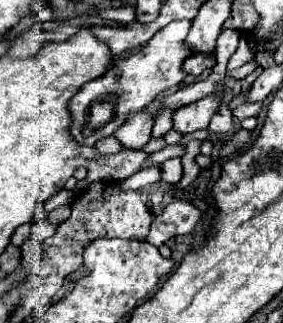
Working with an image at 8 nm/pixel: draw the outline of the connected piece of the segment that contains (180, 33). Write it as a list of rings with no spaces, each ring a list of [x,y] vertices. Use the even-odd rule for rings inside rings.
[[[180,19],[176,23],[166,25],[162,31],[158,31],[154,35],[154,39],[150,39],[146,45],[142,45],[136,53],[132,53],[126,59],[118,59],[102,77],[86,83],[80,93],[74,95],[74,99],[70,101],[70,111],[72,111],[72,137],[78,143],[84,143],[88,147],[92,147],[96,143],[96,139],[102,139],[104,135],[112,135],[126,119],[130,113],[138,113],[140,109],[144,109],[154,97],[158,97],[162,91],[172,89],[176,85],[182,85],[182,81],[186,79],[186,71],[182,69],[182,63],[192,55],[190,47],[184,43],[188,31],[192,27],[190,19]],[[100,99],[110,99],[114,103],[114,117],[110,123],[106,123],[100,129],[88,129],[88,109],[94,101]]]

